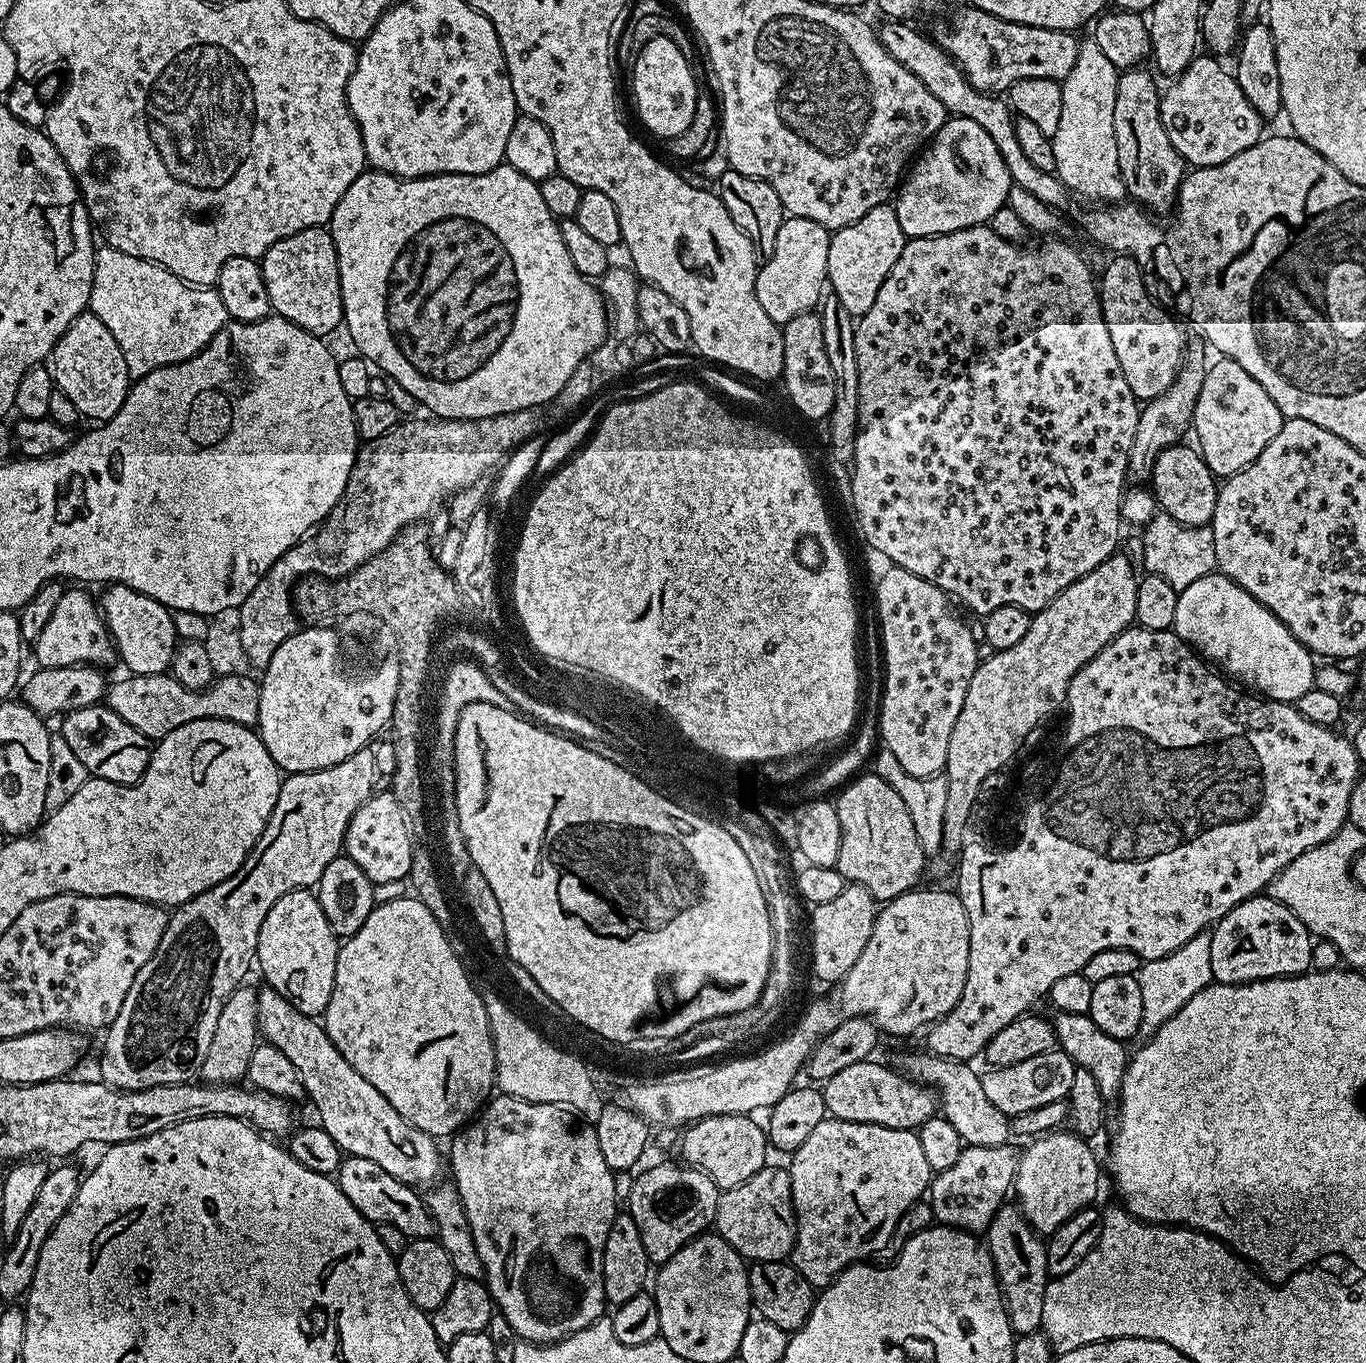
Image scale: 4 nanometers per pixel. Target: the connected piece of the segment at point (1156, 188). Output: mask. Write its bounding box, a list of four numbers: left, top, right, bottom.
[1114,66,1186,213]

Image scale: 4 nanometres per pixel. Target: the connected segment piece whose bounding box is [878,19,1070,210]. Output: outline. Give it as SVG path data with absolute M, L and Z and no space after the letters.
M889 19L884 23L888 24L879 25L878 28L882 46L886 46L888 53L898 62L902 62L902 66L906 66L906 70L910 70L910 74L914 74L914 78L918 78L918 82L922 82L922 86L926 86L926 90L930 90L930 94L934 94L934 98L938 98L938 102L942 102L945 113L951 114L953 117L965 116L973 122L978 122L979 126L982 126L983 130L990 134L994 145L998 146L998 151L1002 156L1002 161L1006 164L1013 185L1026 190L1026 194L1034 194L1034 198L1038 198L1038 202L1042 202L1048 208L1061 210L1060 208L1066 207L1070 193L1059 176L1038 170L1038 166L1034 166L1030 163L1030 158L1026 158L1021 144L1018 143L1016 121L1011 107L999 95L977 90L966 78L963 70L940 49L939 44L927 35L924 37L915 32L908 25L911 23L894 19Z

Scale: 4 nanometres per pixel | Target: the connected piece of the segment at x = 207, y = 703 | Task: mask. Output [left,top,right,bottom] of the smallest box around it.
[106,674,260,742]

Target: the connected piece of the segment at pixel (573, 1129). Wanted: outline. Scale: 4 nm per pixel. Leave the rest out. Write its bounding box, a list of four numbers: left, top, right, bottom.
[450,1094,618,1344]

